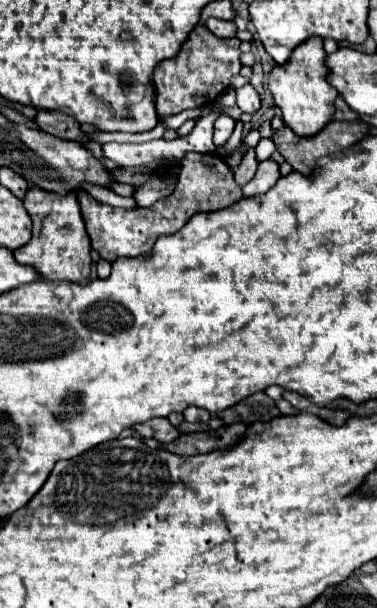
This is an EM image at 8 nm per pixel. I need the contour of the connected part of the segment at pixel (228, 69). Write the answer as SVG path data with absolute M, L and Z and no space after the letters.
M199 24L189 34L187 42L181 46L175 58L163 60L153 74L155 84L155 106L159 116L173 116L187 108L205 108L213 106L219 96L229 88L231 76L239 74L241 70L241 40L239 38L217 38L213 36L207 26Z

